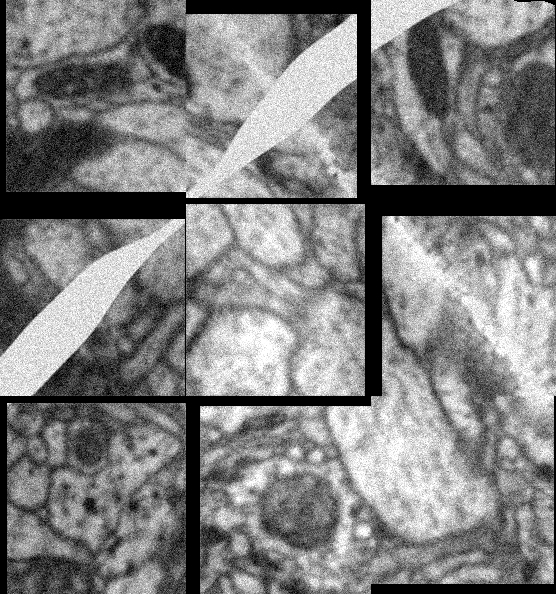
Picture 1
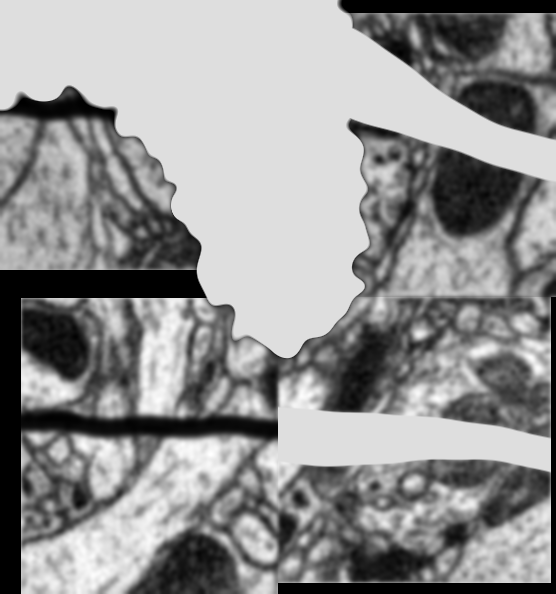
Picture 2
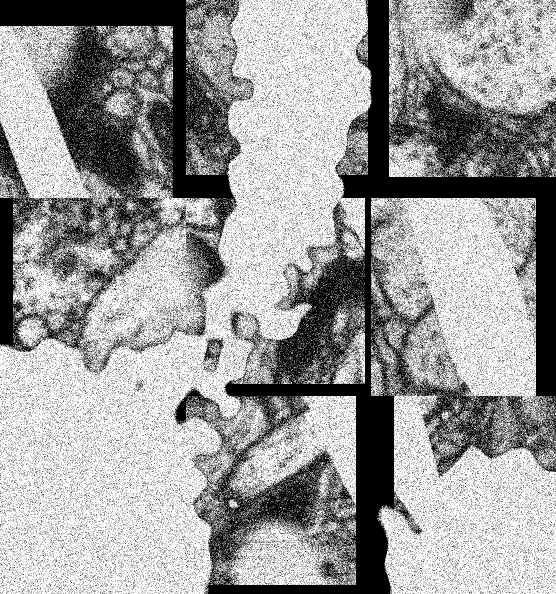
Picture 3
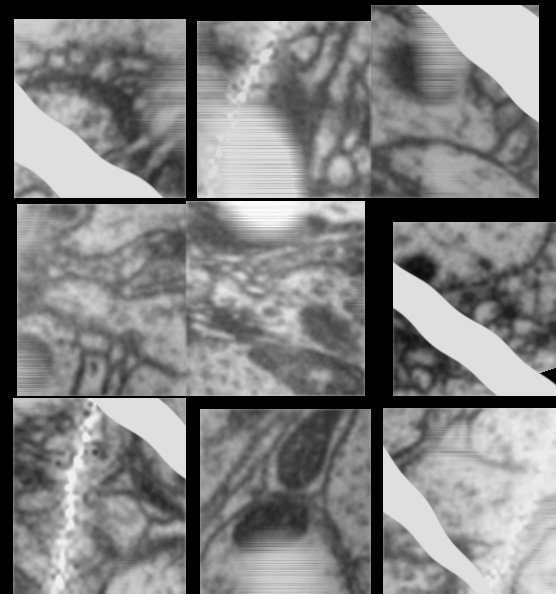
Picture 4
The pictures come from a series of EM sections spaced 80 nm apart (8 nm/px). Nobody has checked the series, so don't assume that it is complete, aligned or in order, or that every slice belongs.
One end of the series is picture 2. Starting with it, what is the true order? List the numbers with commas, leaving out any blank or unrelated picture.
2, 4, 3, 1

